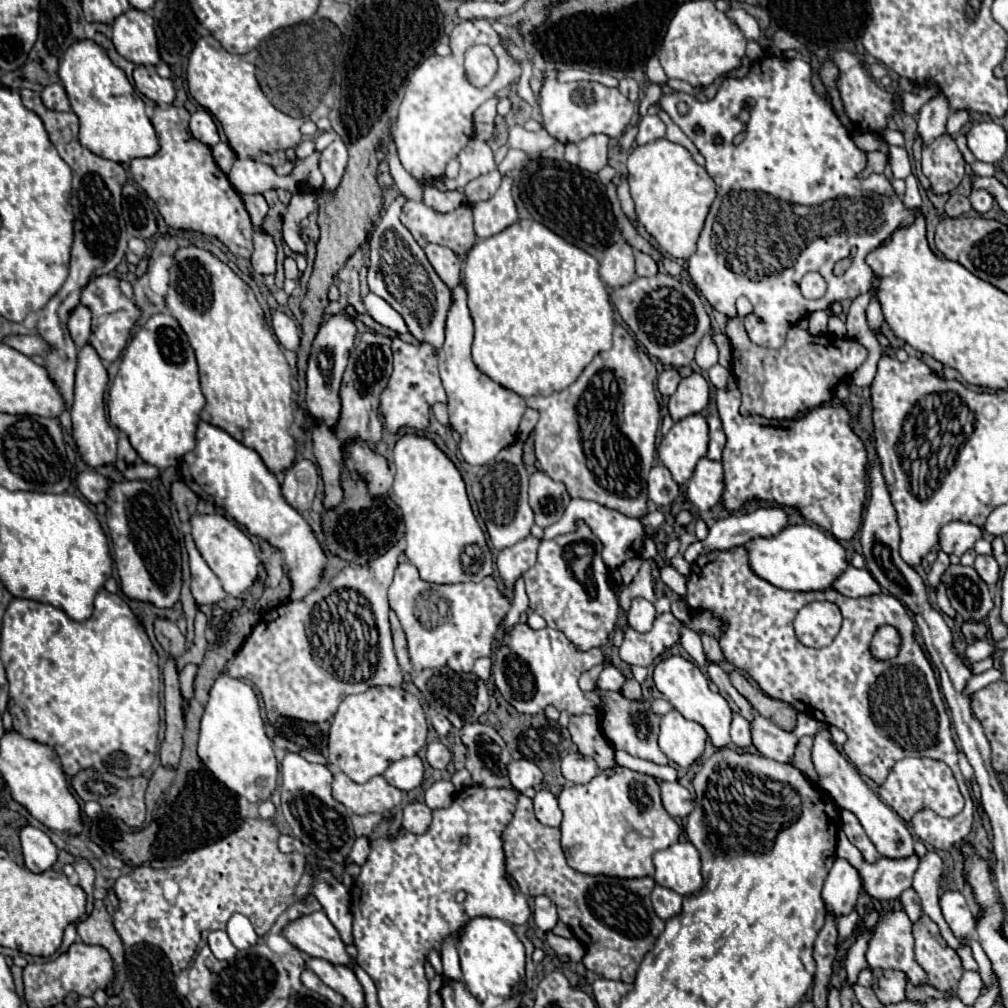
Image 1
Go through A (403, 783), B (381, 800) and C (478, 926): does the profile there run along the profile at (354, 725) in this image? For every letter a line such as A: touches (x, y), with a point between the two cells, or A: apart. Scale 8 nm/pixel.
A: touches (396, 761)
B: touches (355, 781)
C: apart

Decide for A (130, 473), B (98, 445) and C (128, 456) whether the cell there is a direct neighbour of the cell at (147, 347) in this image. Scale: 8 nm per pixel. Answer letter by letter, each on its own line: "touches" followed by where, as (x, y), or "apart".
A: touches (148, 463)
B: touches (106, 407)
C: touches (130, 443)

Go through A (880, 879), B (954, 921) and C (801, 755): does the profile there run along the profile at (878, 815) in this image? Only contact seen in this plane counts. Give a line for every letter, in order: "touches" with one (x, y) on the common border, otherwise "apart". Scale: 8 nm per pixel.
A: touches (897, 857)
B: apart
C: touches (812, 760)

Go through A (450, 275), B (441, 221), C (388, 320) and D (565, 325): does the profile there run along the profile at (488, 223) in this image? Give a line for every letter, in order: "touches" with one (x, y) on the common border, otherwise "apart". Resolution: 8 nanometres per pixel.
A: apart
B: touches (473, 221)
C: apart
D: touches (499, 231)

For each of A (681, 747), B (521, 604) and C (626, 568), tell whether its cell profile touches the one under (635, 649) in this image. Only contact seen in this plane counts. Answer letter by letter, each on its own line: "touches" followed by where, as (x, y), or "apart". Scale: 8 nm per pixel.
A: apart
B: apart
C: apart

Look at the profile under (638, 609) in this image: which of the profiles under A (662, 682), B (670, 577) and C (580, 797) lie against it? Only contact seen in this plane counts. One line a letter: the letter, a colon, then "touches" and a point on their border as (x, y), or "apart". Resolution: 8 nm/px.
A: apart
B: apart
C: apart

